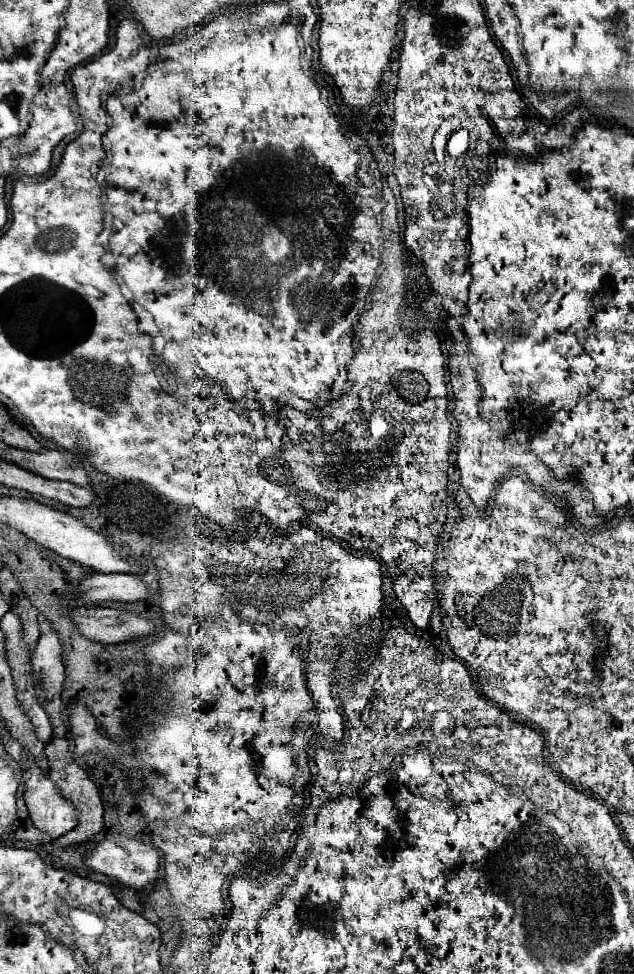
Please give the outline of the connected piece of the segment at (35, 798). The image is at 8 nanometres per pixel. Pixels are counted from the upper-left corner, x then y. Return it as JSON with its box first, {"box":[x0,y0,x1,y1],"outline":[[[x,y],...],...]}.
{"box":[24,767,78,839],"outline":[[[36,767],[36,773],[26,769],[24,785],[24,801],[38,831],[48,835],[48,839],[58,839],[76,827],[78,809],[60,795],[58,787],[40,767]]]}

